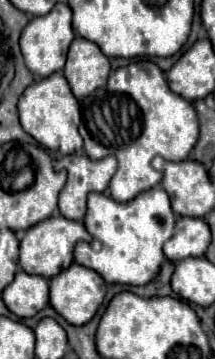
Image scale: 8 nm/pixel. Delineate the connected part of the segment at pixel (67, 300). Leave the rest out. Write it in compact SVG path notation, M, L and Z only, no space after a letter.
M73 262L69 270L57 274L57 278L51 278L49 284L51 306L73 326L89 322L107 292L105 280L95 270L77 262Z

